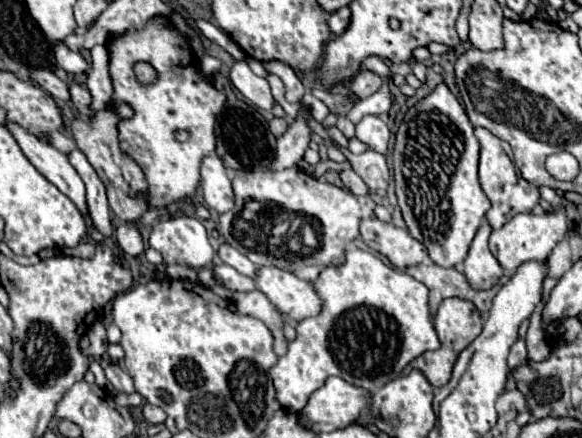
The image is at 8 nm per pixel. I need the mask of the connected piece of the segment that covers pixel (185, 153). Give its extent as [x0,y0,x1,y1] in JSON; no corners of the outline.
[109,17,225,207]

